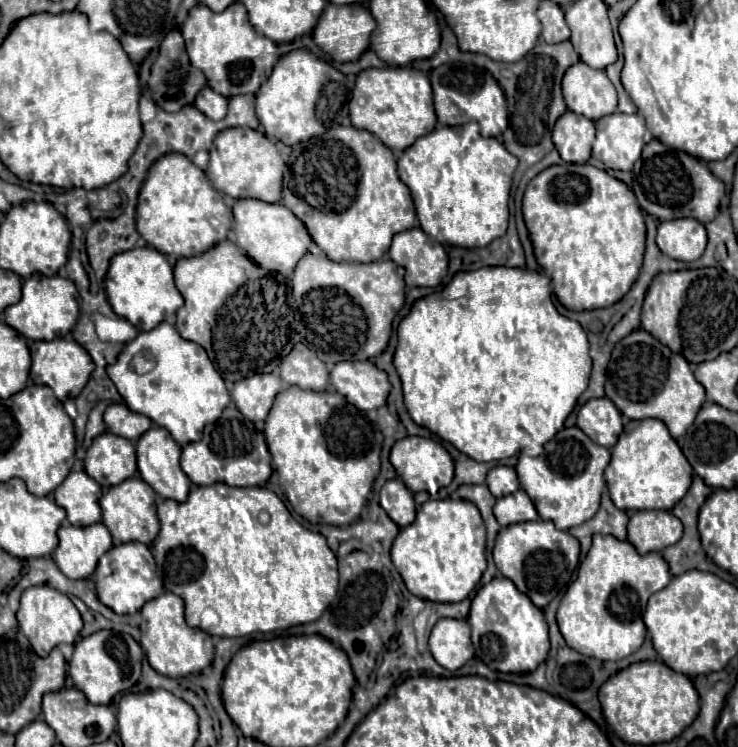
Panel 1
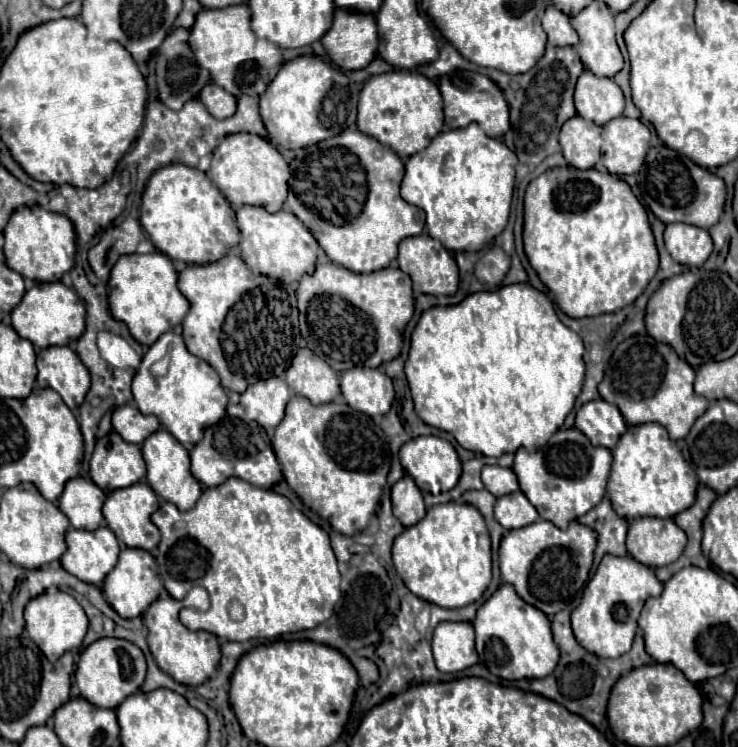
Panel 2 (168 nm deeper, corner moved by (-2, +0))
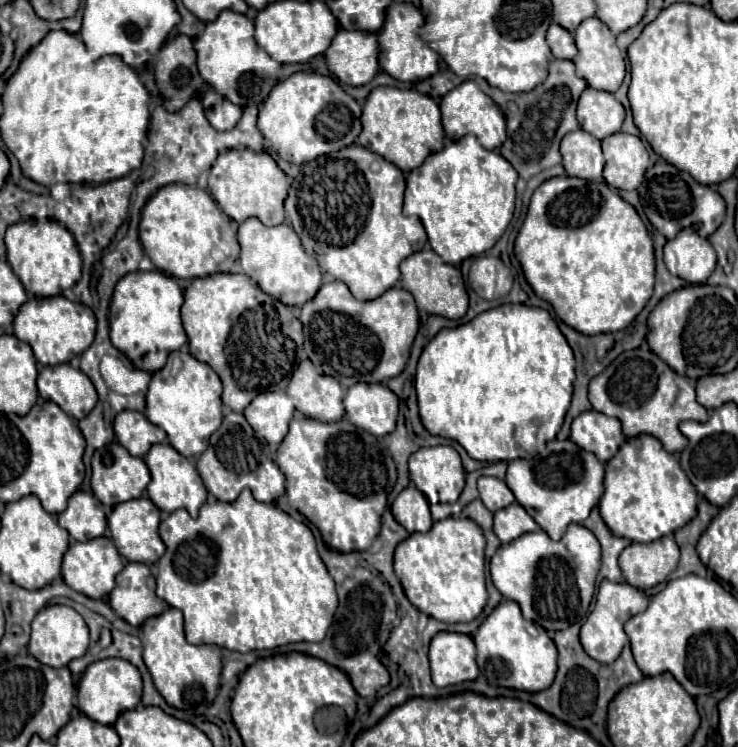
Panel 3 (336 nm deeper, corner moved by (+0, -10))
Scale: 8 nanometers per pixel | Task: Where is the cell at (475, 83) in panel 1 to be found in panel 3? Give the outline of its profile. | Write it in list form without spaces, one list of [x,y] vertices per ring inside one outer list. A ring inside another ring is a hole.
[[[465,80],[461,82],[457,88],[453,88],[451,92],[447,92],[441,98],[441,116],[443,116],[443,128],[447,138],[451,140],[459,140],[467,134],[477,136],[479,144],[487,150],[497,150],[507,134],[505,134],[505,118],[503,112],[499,110],[499,106],[495,106],[493,98],[487,96],[485,92],[481,92],[481,88],[473,82],[473,80]]]

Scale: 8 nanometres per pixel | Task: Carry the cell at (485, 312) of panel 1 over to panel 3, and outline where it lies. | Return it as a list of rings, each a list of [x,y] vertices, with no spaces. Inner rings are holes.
[[[501,304],[497,308],[477,314],[467,324],[461,324],[457,328],[439,330],[435,334],[435,338],[431,338],[423,346],[423,352],[417,362],[415,390],[417,390],[417,402],[419,402],[419,416],[421,416],[423,426],[429,430],[429,434],[459,442],[467,450],[467,454],[479,462],[497,462],[497,460],[511,462],[518,458],[530,460],[545,454],[547,442],[553,440],[563,426],[563,420],[565,420],[565,414],[569,410],[571,396],[573,396],[573,380],[575,380],[575,356],[573,356],[573,350],[569,348],[565,336],[557,328],[555,320],[551,318],[551,314],[543,308],[535,308],[535,306],[527,306],[527,304]]]

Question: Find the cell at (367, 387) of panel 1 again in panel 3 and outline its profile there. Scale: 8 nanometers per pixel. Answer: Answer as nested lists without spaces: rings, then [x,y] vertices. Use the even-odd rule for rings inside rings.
[[[355,384],[347,390],[343,400],[347,418],[373,436],[393,432],[399,400],[383,384]]]

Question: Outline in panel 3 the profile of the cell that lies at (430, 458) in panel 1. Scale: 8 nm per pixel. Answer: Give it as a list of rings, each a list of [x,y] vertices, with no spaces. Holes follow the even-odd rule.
[[[451,446],[419,448],[409,458],[409,474],[431,502],[457,502],[465,486],[465,470],[461,458]]]

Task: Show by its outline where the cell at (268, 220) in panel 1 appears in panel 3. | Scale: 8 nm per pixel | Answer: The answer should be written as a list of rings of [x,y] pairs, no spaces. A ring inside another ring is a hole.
[[[247,218],[239,224],[237,240],[241,246],[241,266],[243,272],[267,294],[281,300],[287,306],[301,306],[321,286],[321,270],[313,254],[307,254],[295,230],[289,224],[265,226],[257,218]]]

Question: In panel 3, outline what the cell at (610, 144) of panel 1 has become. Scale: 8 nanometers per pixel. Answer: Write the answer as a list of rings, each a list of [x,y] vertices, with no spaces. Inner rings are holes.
[[[617,132],[601,140],[601,146],[605,154],[605,182],[619,190],[635,190],[643,182],[649,164],[649,154],[641,138]]]

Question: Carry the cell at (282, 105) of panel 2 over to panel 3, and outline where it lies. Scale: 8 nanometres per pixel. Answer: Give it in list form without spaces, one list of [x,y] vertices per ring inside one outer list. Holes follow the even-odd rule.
[[[295,72],[267,96],[259,108],[259,132],[267,146],[291,164],[305,164],[317,156],[337,152],[355,142],[361,132],[361,106],[329,76],[317,72]]]

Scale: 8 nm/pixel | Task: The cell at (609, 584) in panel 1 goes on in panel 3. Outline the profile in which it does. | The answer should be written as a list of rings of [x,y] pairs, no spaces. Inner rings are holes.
[[[603,580],[599,584],[597,590],[597,598],[595,598],[595,608],[589,614],[587,622],[581,626],[581,642],[583,648],[587,650],[587,654],[591,658],[595,658],[597,662],[603,664],[611,664],[621,656],[623,646],[627,644],[627,634],[623,630],[623,624],[633,616],[643,612],[649,606],[649,598],[643,590],[627,584],[627,582],[611,582],[611,580]]]

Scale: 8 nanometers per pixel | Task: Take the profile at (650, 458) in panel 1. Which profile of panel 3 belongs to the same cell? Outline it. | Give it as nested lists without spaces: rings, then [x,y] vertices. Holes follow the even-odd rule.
[[[649,434],[629,438],[605,464],[605,494],[599,510],[615,536],[633,542],[651,542],[673,534],[697,514],[697,490],[679,466],[675,454],[663,450],[661,442]]]

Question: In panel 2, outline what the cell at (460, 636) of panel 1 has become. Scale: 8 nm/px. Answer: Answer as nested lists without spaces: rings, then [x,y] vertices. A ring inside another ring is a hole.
[[[441,622],[433,632],[433,656],[437,668],[447,674],[477,664],[479,656],[471,622]]]

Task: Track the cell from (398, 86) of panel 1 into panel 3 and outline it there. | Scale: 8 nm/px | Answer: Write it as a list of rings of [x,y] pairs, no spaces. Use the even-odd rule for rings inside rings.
[[[389,86],[373,88],[365,100],[361,124],[363,130],[359,134],[359,144],[393,162],[403,172],[419,168],[429,154],[443,148],[445,132],[441,126],[439,106],[431,96],[417,90],[401,90]]]

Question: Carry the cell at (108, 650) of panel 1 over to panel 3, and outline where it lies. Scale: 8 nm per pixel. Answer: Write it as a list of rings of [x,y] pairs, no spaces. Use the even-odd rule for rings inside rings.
[[[105,658],[105,660],[93,662],[83,672],[81,682],[77,686],[77,706],[91,720],[111,726],[111,724],[115,724],[119,712],[131,710],[141,702],[141,690],[143,690],[141,674],[129,660]]]

